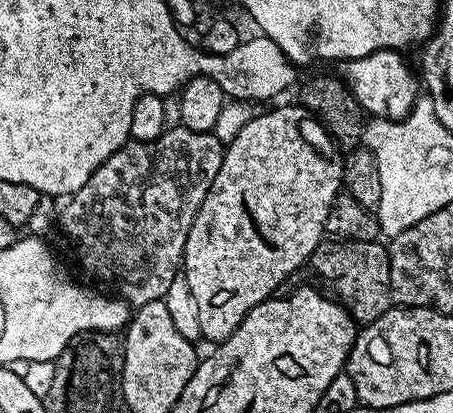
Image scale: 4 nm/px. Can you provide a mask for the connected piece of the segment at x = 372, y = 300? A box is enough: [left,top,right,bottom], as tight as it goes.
[311,239,394,325]

